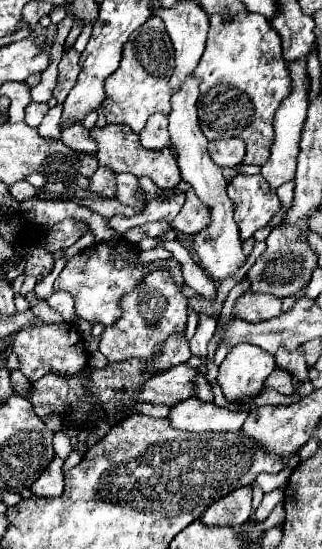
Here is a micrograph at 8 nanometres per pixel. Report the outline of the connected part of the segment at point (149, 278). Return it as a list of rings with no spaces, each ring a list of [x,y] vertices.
[[[155,269],[145,273],[145,277],[139,281],[137,289],[125,293],[119,301],[123,315],[115,321],[115,325],[109,325],[103,329],[99,337],[99,351],[109,359],[109,361],[125,361],[125,359],[151,359],[163,345],[163,341],[175,333],[175,331],[185,331],[187,323],[187,297],[181,293],[181,289],[175,285],[169,269]]]

